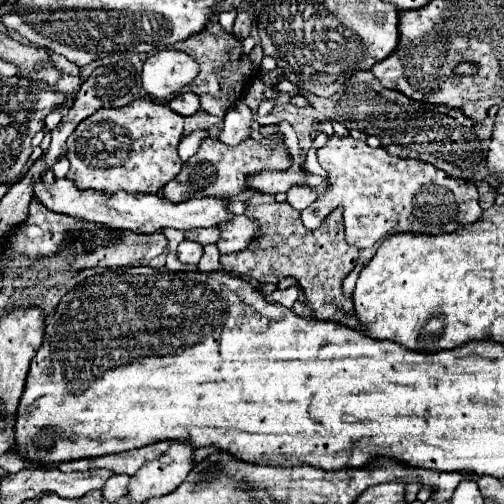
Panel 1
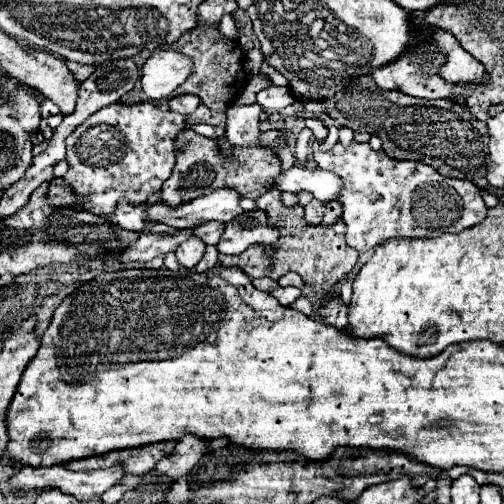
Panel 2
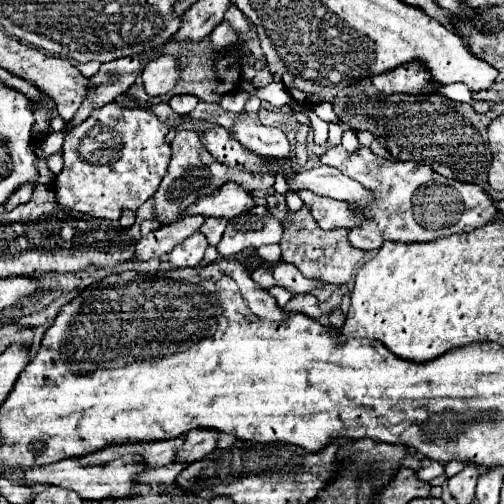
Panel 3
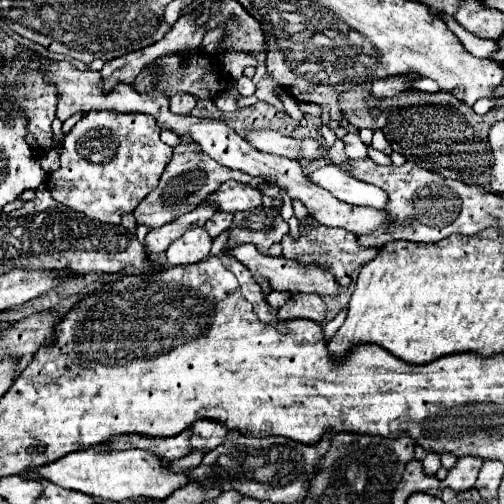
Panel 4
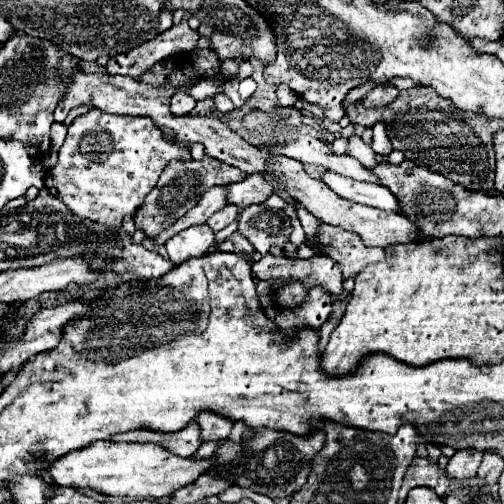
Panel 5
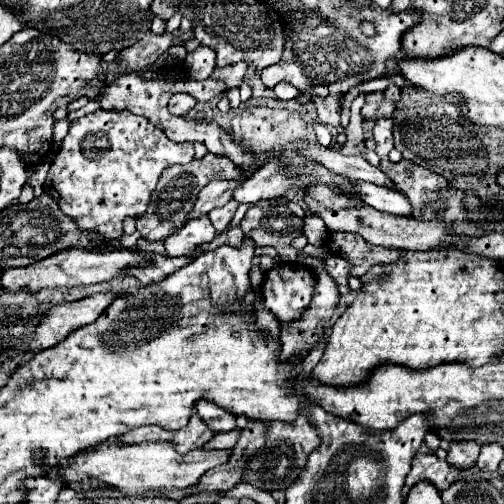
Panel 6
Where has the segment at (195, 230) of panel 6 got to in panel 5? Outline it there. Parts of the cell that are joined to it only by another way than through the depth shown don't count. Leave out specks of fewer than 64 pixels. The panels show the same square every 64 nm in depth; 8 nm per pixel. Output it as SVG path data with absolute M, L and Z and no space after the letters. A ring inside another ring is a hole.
M196 224L172 236L172 240L168 240L166 244L166 252L174 264L182 264L190 258L206 254L212 244L214 244L212 228L208 228L208 224Z

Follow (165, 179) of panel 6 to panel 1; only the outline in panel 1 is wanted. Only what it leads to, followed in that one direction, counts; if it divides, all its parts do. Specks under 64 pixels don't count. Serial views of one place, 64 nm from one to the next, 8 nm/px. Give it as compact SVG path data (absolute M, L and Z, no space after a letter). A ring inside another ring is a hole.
M204 138L196 156L184 162L180 174L164 186L164 198L172 202L184 202L184 200L202 198L202 196L224 196L224 198L240 196L248 188L248 176L252 172L262 172L264 168L272 168L272 170L290 168L290 160L284 148L286 146L268 148L262 142L252 138L240 142L238 146L222 144L216 138Z

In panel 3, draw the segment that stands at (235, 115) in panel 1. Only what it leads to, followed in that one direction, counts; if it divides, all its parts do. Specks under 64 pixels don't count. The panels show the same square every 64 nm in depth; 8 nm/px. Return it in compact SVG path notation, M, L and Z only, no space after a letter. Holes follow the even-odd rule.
M250 96L244 106L246 116L234 124L232 134L236 136L238 142L242 142L252 152L260 152L262 156L266 154L272 158L288 158L290 142L286 134L278 128L268 128L258 124L258 118L256 118L258 108L260 108L260 100L256 96Z

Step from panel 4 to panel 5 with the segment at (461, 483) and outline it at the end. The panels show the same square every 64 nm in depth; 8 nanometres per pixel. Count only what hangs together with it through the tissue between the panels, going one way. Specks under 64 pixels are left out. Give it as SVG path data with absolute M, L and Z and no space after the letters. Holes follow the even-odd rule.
M476 448L454 452L454 456L448 460L446 472L450 478L456 478L456 480L472 478L480 466L480 460L482 460L482 452L476 452Z

